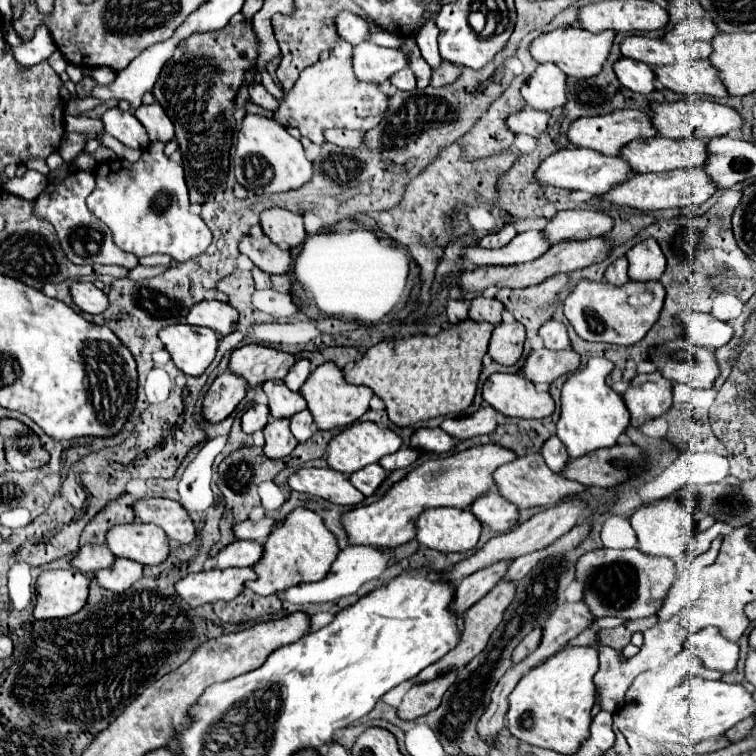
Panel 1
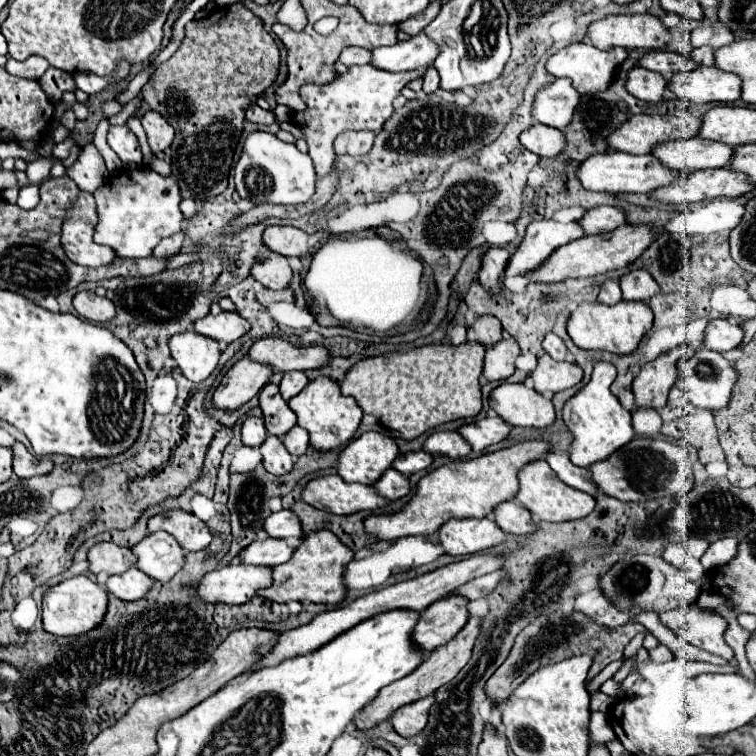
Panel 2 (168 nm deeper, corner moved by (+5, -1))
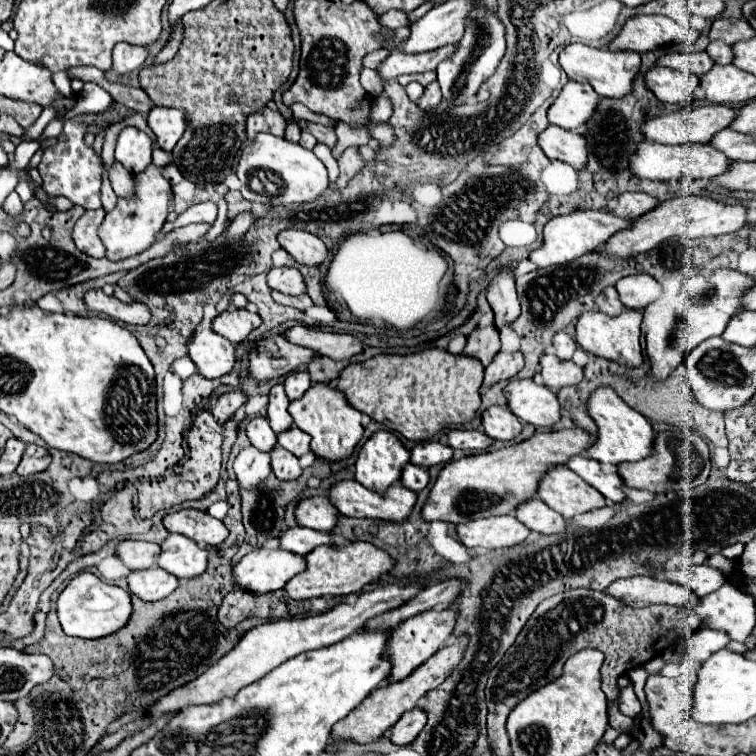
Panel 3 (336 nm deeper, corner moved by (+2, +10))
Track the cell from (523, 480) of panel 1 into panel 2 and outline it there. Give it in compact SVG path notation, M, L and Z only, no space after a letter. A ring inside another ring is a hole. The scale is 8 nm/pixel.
M535 459L531 463L527 463L525 467L519 469L519 491L515 495L515 501L521 503L535 521L543 519L543 521L571 521L571 519L581 519L585 515L589 515L595 507L595 499L579 489L573 489L569 485L563 485L555 473L551 471L551 467L545 463L545 459Z

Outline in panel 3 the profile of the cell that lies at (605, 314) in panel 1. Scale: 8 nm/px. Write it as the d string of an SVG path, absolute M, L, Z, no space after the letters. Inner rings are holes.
M598 310L586 312L576 322L576 340L582 350L588 354L612 360L626 368L638 368L644 362L642 348L640 348L640 324L642 324L642 312L636 310L624 310L620 316L610 318Z

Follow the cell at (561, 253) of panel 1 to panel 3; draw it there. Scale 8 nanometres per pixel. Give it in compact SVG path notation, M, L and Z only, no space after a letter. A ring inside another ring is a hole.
M682 196L682 198L670 198L662 204L658 204L658 208L654 208L652 212L640 216L634 220L634 226L628 230L618 232L618 236L612 236L606 242L606 252L612 258L628 258L634 254L642 254L648 252L652 248L656 248L660 242L668 240L668 238L702 238L702 236L722 236L722 234L734 234L738 232L742 226L746 226L746 208L742 204L726 204L726 202L718 202L706 196Z

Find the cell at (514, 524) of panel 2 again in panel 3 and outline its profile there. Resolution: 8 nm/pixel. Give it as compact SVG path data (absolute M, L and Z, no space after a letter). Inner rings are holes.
M528 500L516 510L516 518L530 530L540 532L540 534L554 534L554 532L564 532L566 530L566 520L548 508L542 500Z

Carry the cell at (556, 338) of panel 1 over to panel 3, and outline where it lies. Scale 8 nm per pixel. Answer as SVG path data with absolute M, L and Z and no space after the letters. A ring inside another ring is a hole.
M558 332L558 334L554 336L554 348L556 348L556 356L558 356L560 360L570 360L572 354L574 354L574 350L576 350L576 342L574 342L574 338L570 338L568 334Z

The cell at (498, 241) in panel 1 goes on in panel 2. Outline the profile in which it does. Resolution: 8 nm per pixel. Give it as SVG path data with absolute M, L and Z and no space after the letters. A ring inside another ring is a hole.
M485 247L481 257L481 271L479 271L479 281L485 289L499 293L501 271L505 269L509 255L511 253L507 247Z

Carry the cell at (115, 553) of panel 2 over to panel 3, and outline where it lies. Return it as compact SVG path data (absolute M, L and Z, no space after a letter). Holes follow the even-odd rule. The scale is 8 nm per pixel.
M126 540L118 544L118 558L132 570L146 570L158 566L158 552L160 544L140 542L140 540Z

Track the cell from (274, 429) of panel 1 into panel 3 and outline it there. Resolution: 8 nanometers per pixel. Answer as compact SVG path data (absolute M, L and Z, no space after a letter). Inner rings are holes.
M276 446L274 452L270 452L270 468L278 480L296 480L302 474L302 468L298 466L298 458L284 448Z

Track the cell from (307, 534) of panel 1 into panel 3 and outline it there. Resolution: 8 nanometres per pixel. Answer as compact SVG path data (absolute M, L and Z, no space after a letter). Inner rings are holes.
M352 542L348 546L338 548L318 546L306 556L306 564L308 568L302 574L294 576L284 588L286 594L294 600L310 600L316 596L348 596L350 592L360 592L366 584L372 584L394 568L394 560L390 560L386 552L374 548L374 544L370 542Z

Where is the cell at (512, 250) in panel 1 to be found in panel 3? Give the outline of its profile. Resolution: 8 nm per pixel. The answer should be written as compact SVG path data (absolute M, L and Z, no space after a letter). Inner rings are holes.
M576 210L566 216L556 216L544 226L544 244L542 248L530 254L530 262L534 262L538 268L546 268L552 264L566 264L568 260L576 260L578 256L600 250L606 244L606 240L610 240L610 236L630 226L632 220L614 216L608 210Z

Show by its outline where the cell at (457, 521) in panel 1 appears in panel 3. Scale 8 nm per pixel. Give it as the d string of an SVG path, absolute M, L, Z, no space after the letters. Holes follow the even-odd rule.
M492 516L482 520L472 520L468 524L458 524L460 542L468 548L498 550L522 544L530 530L516 520L516 516Z

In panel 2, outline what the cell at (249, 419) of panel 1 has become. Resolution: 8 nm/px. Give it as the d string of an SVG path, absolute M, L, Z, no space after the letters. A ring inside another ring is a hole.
M247 417L241 427L241 439L245 445L261 445L265 441L265 425L261 417Z

